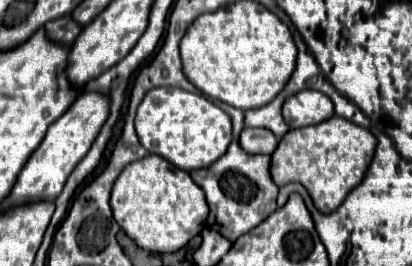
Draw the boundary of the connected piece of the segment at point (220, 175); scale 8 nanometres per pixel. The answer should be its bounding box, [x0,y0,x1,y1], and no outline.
[189,141,277,241]

